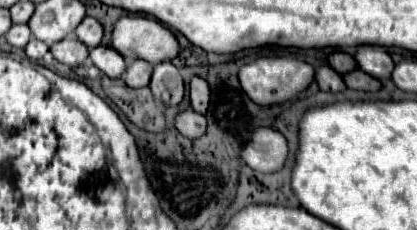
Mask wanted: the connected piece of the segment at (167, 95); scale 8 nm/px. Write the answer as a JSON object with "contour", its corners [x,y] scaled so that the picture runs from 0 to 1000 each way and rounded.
{"contour":[[[412,270],[374,278],[360,391],[393,461],[427,461],[441,426],[441,357],[427,296]]]}

